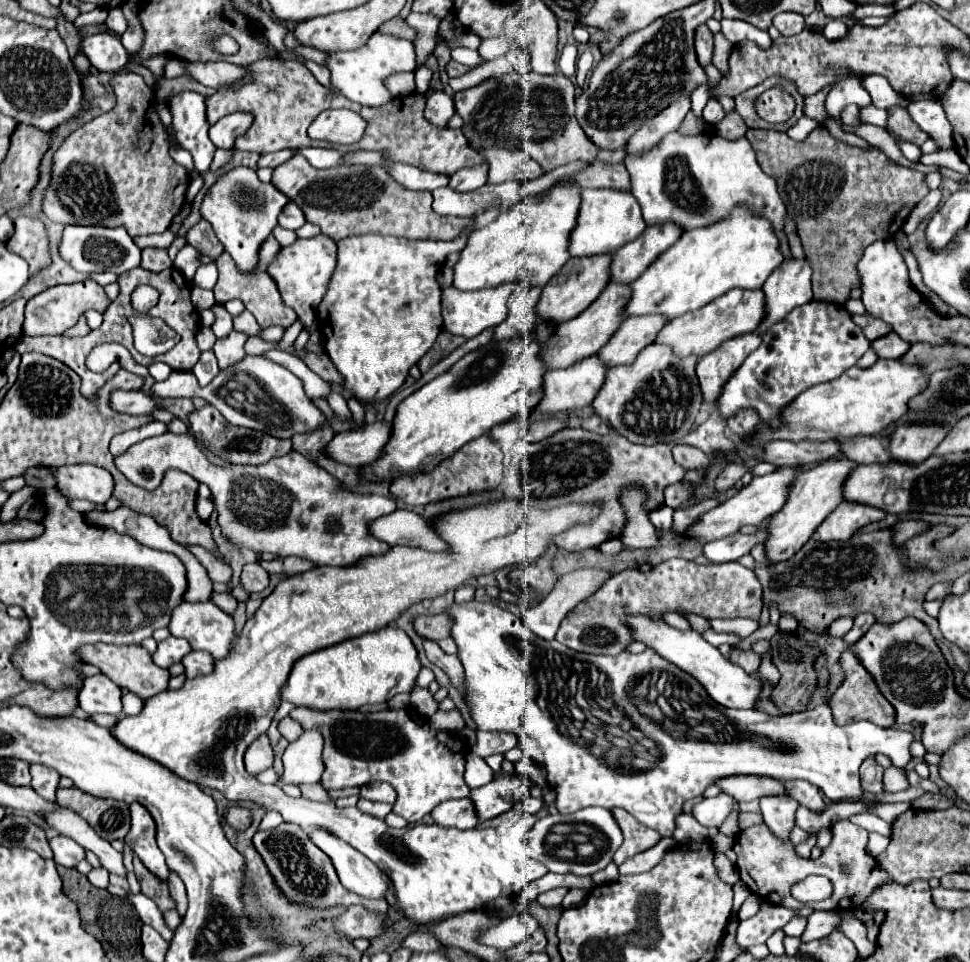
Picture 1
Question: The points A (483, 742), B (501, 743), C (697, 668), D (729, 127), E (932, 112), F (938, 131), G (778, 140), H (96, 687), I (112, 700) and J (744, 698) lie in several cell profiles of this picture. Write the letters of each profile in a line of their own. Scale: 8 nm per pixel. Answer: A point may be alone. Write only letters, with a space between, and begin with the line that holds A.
A B
C J
D
E F
G
H I

